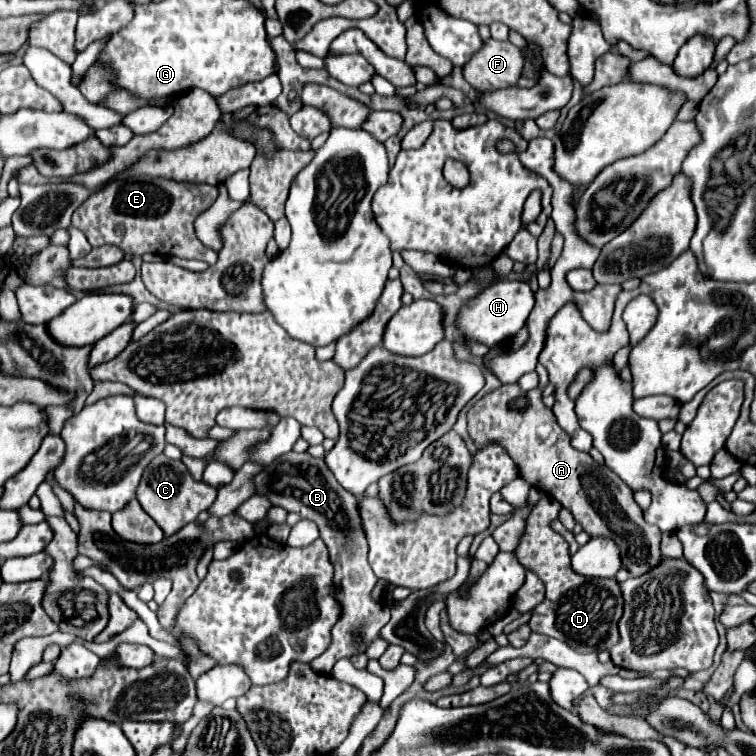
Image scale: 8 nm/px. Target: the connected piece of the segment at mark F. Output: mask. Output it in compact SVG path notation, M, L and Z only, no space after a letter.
M488 38L482 48L462 66L462 74L476 90L498 90L514 86L522 74L520 50L506 42Z

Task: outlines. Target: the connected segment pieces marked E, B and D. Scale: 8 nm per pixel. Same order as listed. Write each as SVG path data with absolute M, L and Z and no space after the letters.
M148 176L120 178L104 186L98 194L92 194L84 206L74 212L72 226L82 230L92 246L116 244L126 254L134 256L154 252L160 256L194 258L212 266L216 264L218 254L198 240L194 232L194 220L208 210L216 198L218 190L210 184L176 182Z
M288 454L276 458L260 474L252 478L258 496L266 496L272 506L280 506L286 512L298 512L300 516L316 522L320 538L330 550L330 560L334 564L334 586L336 598L342 602L342 618L332 628L332 644L324 654L310 662L312 670L318 674L328 674L340 658L356 654L356 650L366 652L368 644L378 636L382 626L390 620L386 604L376 604L370 598L370 590L376 584L376 576L366 560L368 544L360 526L360 516L356 508L356 496L344 490L322 458L312 458L310 454Z
M544 496L530 512L524 534L520 536L520 546L514 550L514 556L518 558L518 562L524 566L524 570L532 570L538 574L538 578L544 582L546 586L546 598L532 608L532 616L528 620L528 626L532 632L538 634L546 634L552 638L558 638L562 642L566 642L568 646L572 646L574 650L580 652L594 652L600 654L602 650L610 650L618 640L618 622L622 618L624 612L624 598L620 592L620 584L616 578L584 578L582 574L574 574L572 564L570 564L570 546L568 542L550 528L550 520L556 520L560 512L560 504L548 496Z

